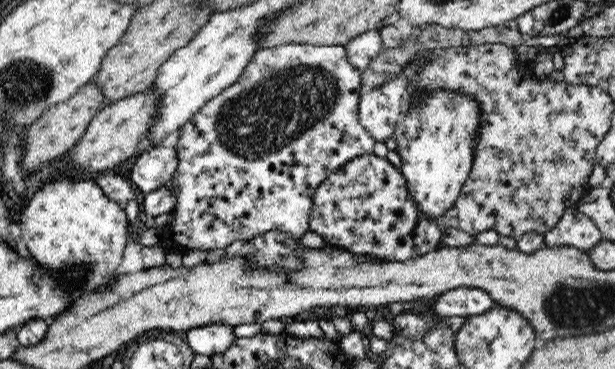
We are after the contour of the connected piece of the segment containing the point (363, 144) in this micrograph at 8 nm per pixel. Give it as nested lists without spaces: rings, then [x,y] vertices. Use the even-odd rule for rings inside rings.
[[[284,44],[278,47],[258,49],[250,58],[250,63],[242,72],[238,82],[231,84],[218,96],[209,100],[190,120],[179,130],[180,137],[174,148],[178,155],[178,166],[174,170],[167,186],[170,195],[174,195],[174,208],[168,212],[172,221],[166,225],[170,229],[170,240],[175,251],[187,250],[225,250],[236,240],[248,241],[254,236],[261,235],[269,230],[279,230],[296,240],[310,231],[309,222],[314,204],[313,196],[330,174],[342,168],[353,158],[373,153],[377,141],[359,121],[359,100],[361,97],[362,70],[356,69],[350,60],[344,45],[310,45]]]

